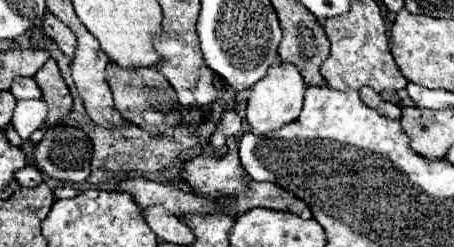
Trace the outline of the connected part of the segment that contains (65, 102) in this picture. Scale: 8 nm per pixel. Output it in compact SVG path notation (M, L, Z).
M53 58L47 60L39 68L39 72L35 74L35 82L39 84L39 88L43 92L43 100L49 106L49 116L45 120L45 126L47 128L57 126L61 122L61 118L71 110L73 98L71 98L71 92L69 92L67 84L59 72L59 66Z

